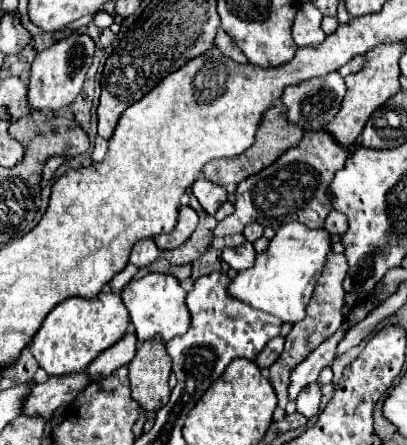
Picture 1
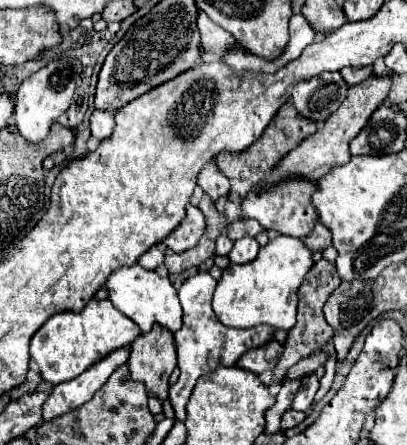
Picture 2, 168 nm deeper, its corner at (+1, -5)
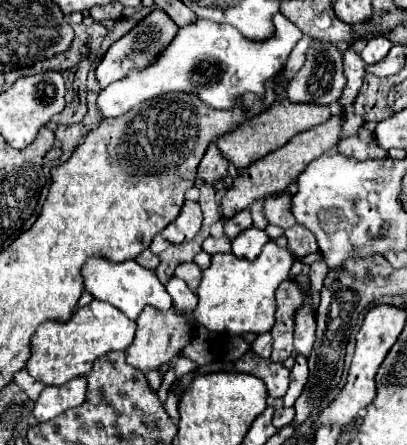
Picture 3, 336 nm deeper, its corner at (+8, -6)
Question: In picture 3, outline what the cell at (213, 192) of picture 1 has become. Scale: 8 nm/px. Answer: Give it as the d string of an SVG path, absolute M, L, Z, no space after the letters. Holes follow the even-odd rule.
M212 142L212 144L208 146L208 150L206 150L206 154L204 154L200 166L198 166L198 176L200 176L204 182L212 184L212 182L224 178L226 172L228 172L228 160L226 160L226 158L222 156L222 152L216 148L216 142Z

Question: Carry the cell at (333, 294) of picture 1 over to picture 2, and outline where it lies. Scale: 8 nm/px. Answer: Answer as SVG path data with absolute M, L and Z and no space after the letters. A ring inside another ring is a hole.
M319 259L319 261L311 267L311 271L307 273L303 285L299 287L297 325L289 331L289 337L287 337L287 341L283 343L285 351L283 351L283 355L281 355L279 365L273 369L271 383L277 383L277 385L279 385L279 383L283 381L283 377L285 377L285 373L287 373L287 369L289 369L291 365L299 363L301 359L309 357L311 353L319 351L325 343L331 341L333 329L329 327L329 323L327 323L325 317L323 317L323 305L325 305L325 301L329 299L329 295L331 295L339 285L341 285L341 279L339 279L339 275L337 275L337 271L335 271L335 263L329 263L329 261L325 261L325 259Z

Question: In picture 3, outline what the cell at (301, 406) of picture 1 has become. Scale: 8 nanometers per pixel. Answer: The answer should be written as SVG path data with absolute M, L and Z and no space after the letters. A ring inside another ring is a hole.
M298 354L296 356L296 364L292 368L292 376L290 376L290 388L288 388L286 396L282 398L286 408L294 406L294 400L300 396L300 392L306 386L306 382L308 382L308 364L306 364L306 358Z

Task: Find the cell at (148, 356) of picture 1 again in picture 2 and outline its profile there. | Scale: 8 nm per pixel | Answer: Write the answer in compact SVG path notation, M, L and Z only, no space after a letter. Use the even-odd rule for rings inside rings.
M155 325L147 335L139 335L131 343L127 365L131 379L141 381L147 387L147 395L163 403L169 395L169 377L177 367L173 333Z

